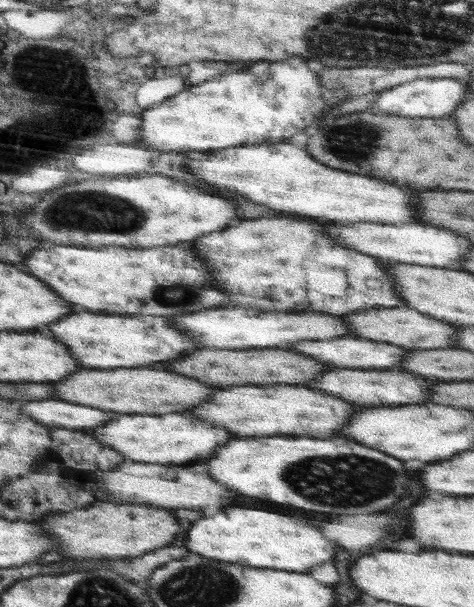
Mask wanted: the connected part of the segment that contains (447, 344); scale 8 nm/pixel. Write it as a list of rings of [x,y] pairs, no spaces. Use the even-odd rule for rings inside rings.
[[[380,307],[368,311],[354,311],[347,315],[340,315],[350,321],[350,333],[360,333],[360,337],[376,339],[384,343],[398,344],[408,349],[448,349],[454,348],[458,339],[458,325],[434,318],[408,307]]]

